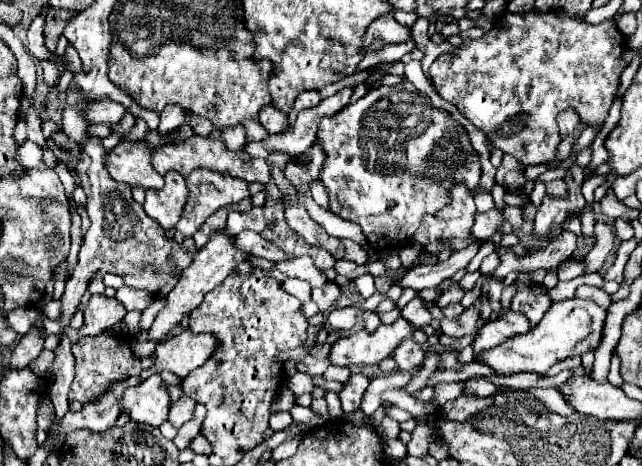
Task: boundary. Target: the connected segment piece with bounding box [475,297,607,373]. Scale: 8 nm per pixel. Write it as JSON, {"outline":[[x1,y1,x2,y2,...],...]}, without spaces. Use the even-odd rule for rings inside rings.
{"outline":[[577,297,551,303,551,309,543,315,543,321,535,329,523,335,509,337,507,341,483,351,475,361,489,365,495,373,547,373,549,367,553,367,557,361,583,355,587,349,595,349,601,341,605,315,607,311,603,307]]}

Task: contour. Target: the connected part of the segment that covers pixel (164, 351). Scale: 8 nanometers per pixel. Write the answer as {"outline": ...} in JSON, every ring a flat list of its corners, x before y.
{"outline":[[185,329,179,335,165,337,155,347,155,361,149,369,141,371,141,379,147,379,161,371,171,371,179,377,187,377,193,369,201,367,215,353,215,337,211,333,195,335]]}

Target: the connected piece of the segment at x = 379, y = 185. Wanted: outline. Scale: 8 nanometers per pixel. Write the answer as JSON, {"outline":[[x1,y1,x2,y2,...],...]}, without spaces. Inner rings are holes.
{"outline":[[409,81,371,89,357,103,343,107,331,117,323,117,317,131,317,143,327,153,321,183,329,193,329,209,347,221,361,225,375,251,407,243,421,225,421,219,433,215,449,201,451,185,465,183,473,189,481,179,479,153,473,149,467,131,453,121,447,111,433,107,431,99,417,91]]}

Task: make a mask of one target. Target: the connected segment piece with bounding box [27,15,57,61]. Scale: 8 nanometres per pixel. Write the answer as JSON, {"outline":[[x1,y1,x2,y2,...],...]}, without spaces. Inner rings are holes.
{"outline":[[37,15,27,31,27,49,29,53,39,59,39,61,45,61,45,59,57,59,53,53,49,53,45,49,45,41,43,41,43,25,45,25,45,19,43,15]]}

